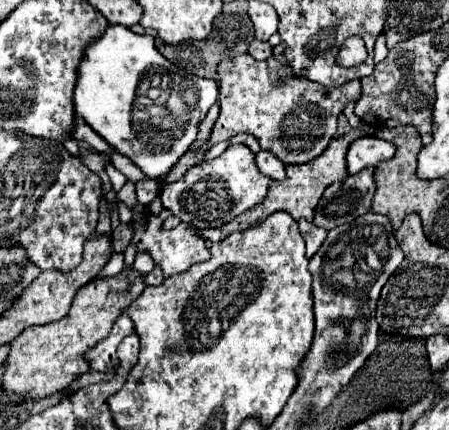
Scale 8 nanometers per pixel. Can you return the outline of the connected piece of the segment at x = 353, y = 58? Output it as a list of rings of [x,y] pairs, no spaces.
[[[359,36],[348,37],[339,49],[337,63],[344,67],[353,67],[367,58],[364,41]]]

